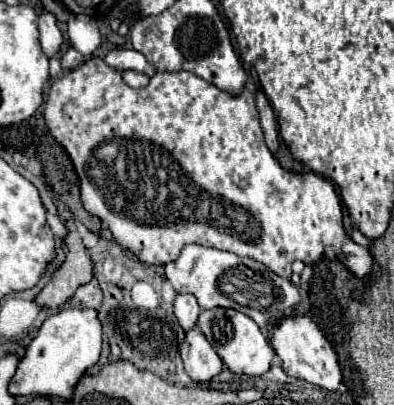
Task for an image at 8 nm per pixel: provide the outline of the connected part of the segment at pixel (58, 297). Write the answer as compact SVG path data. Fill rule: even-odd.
M67 221L67 229L69 229L69 235L63 241L67 259L59 267L59 271L53 275L53 279L35 297L35 303L43 309L57 309L65 305L73 297L77 287L93 279L93 265L75 223Z

